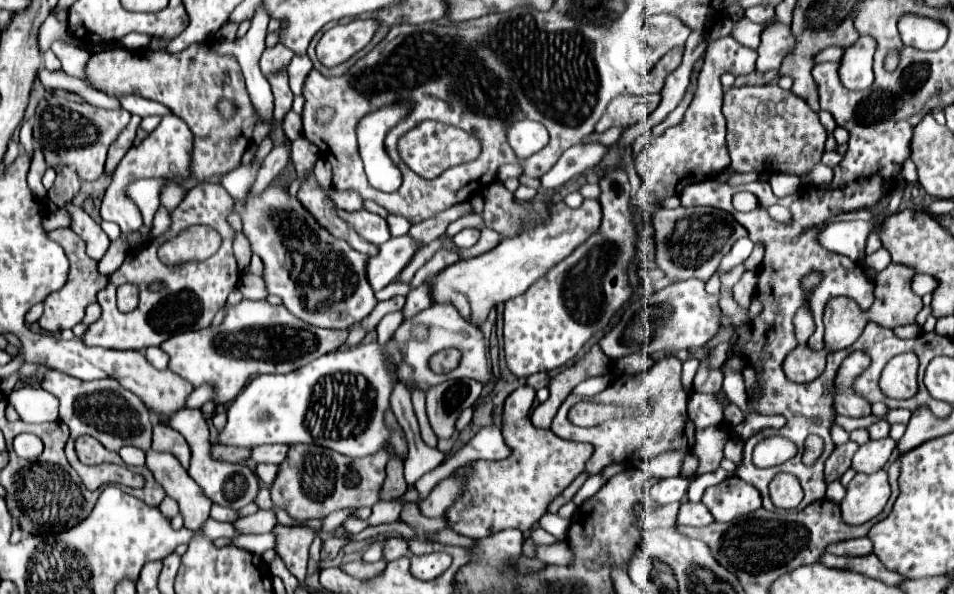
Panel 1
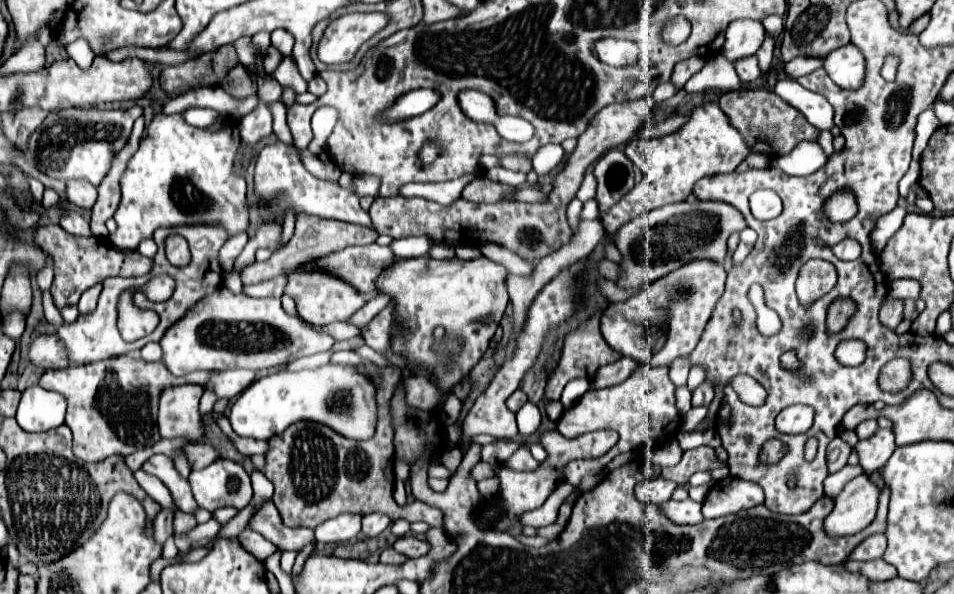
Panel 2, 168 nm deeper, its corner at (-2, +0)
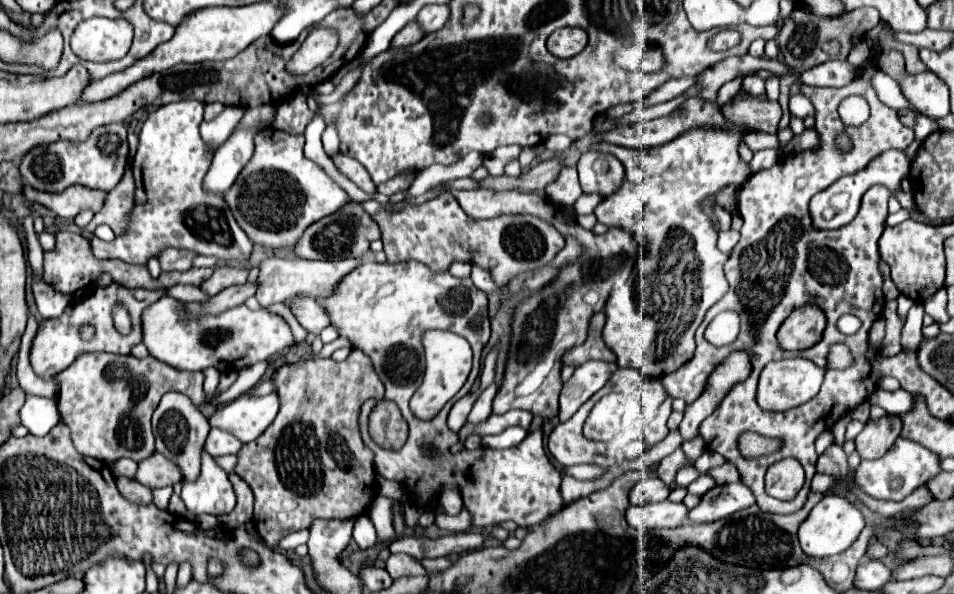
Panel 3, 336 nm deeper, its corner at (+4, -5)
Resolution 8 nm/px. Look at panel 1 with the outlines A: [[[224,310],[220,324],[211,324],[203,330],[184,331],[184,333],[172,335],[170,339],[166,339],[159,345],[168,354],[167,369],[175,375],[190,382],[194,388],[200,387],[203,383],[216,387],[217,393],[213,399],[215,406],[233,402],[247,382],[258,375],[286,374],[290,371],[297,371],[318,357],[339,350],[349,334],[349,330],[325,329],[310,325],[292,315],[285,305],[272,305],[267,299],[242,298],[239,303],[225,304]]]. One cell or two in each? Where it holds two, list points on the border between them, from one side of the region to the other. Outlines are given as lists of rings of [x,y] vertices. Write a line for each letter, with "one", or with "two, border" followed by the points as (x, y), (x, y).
A: one

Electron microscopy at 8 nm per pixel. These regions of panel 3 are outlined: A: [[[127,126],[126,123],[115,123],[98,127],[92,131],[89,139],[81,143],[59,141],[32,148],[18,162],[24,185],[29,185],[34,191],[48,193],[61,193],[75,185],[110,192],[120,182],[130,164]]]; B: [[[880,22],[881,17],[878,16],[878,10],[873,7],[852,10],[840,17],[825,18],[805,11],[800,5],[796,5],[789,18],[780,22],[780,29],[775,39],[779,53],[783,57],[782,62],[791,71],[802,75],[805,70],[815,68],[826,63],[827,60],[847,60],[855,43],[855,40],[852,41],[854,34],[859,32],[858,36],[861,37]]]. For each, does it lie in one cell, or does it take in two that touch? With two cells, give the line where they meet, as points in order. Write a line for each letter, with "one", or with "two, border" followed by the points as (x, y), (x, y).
A: one
B: one

